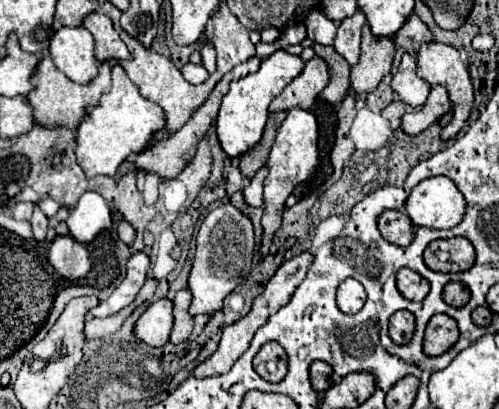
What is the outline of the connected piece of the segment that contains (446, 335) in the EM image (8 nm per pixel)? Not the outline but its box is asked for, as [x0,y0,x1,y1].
[423,314,459,356]

